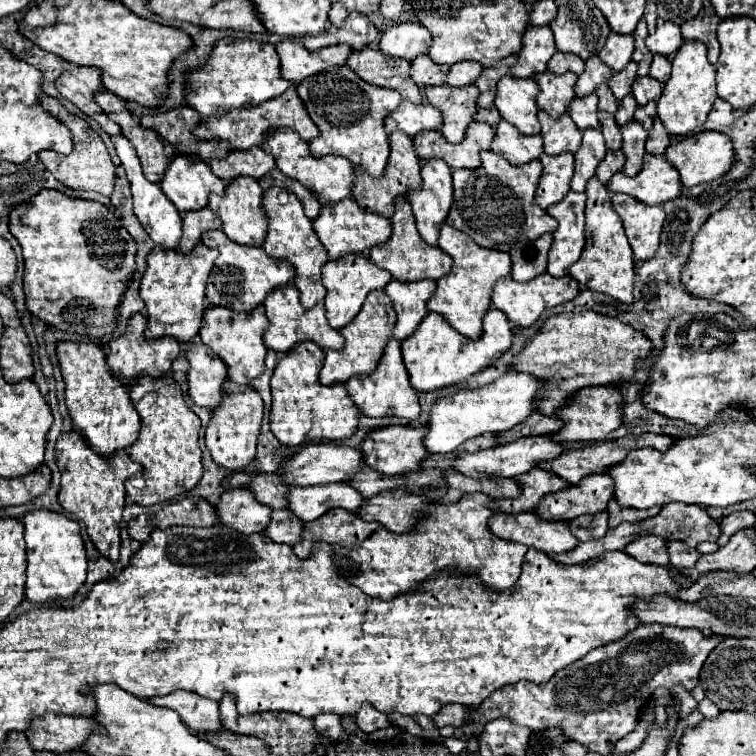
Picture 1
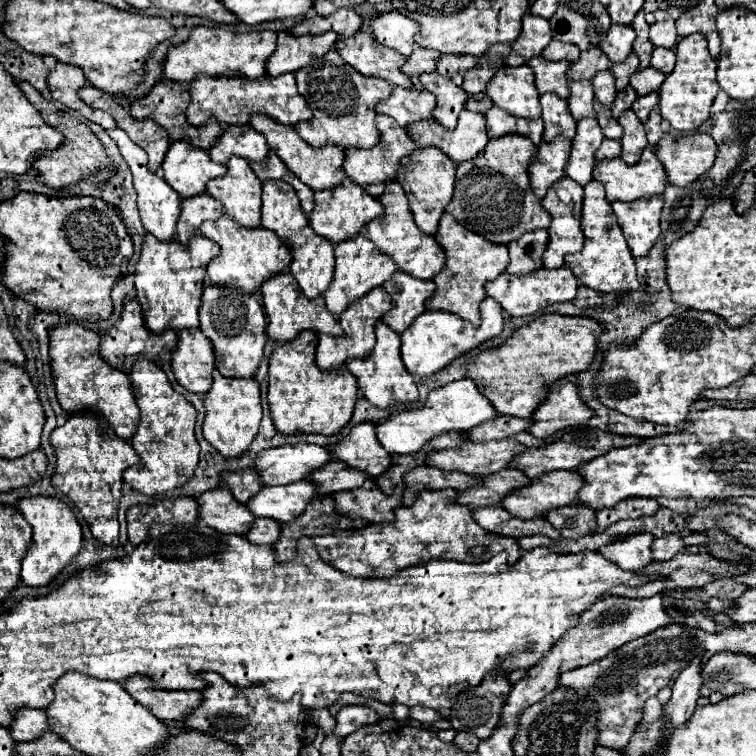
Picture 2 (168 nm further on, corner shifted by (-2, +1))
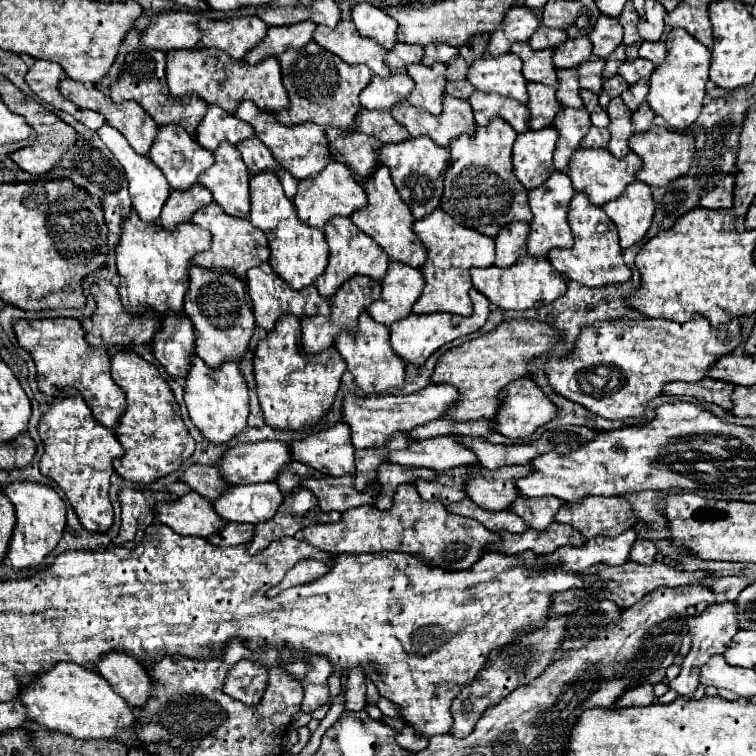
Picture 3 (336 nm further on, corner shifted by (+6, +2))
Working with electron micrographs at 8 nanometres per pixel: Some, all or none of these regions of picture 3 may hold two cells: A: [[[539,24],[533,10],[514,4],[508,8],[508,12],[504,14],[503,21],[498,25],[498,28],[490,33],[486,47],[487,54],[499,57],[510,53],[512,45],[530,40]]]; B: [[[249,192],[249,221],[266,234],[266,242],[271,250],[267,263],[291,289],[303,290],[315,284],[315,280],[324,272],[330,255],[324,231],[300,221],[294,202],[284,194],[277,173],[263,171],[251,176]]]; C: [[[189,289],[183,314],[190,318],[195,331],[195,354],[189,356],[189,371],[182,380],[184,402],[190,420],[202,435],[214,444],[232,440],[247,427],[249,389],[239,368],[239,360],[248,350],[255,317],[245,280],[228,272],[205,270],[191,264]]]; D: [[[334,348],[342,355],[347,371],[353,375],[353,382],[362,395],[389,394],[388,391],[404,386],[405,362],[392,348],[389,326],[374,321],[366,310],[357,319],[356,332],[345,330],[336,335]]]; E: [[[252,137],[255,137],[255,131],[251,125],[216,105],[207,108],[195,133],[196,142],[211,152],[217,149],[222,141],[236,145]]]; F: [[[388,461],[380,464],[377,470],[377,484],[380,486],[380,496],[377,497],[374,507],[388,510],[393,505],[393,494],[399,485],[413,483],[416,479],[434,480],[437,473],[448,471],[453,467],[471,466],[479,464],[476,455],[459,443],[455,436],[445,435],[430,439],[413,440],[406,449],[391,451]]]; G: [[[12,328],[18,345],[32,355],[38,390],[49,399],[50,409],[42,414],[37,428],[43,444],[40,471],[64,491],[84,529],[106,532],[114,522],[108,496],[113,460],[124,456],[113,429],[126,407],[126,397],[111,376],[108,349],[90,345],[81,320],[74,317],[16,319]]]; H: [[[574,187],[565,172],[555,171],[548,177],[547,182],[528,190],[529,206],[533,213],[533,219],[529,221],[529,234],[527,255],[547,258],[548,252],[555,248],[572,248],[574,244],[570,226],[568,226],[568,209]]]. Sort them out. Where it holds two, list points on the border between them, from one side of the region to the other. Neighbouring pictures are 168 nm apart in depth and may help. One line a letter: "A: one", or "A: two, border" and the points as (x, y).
A: one
B: one
C: two, border (195, 354), (212, 367), (218, 366), (226, 359), (237, 361)
D: one
E: one
F: two, border (387, 461), (396, 464), (421, 466), (437, 472)
G: two, border (49, 399), (63, 386), (72, 386), (81, 395), (91, 414), (112, 430)
H: one

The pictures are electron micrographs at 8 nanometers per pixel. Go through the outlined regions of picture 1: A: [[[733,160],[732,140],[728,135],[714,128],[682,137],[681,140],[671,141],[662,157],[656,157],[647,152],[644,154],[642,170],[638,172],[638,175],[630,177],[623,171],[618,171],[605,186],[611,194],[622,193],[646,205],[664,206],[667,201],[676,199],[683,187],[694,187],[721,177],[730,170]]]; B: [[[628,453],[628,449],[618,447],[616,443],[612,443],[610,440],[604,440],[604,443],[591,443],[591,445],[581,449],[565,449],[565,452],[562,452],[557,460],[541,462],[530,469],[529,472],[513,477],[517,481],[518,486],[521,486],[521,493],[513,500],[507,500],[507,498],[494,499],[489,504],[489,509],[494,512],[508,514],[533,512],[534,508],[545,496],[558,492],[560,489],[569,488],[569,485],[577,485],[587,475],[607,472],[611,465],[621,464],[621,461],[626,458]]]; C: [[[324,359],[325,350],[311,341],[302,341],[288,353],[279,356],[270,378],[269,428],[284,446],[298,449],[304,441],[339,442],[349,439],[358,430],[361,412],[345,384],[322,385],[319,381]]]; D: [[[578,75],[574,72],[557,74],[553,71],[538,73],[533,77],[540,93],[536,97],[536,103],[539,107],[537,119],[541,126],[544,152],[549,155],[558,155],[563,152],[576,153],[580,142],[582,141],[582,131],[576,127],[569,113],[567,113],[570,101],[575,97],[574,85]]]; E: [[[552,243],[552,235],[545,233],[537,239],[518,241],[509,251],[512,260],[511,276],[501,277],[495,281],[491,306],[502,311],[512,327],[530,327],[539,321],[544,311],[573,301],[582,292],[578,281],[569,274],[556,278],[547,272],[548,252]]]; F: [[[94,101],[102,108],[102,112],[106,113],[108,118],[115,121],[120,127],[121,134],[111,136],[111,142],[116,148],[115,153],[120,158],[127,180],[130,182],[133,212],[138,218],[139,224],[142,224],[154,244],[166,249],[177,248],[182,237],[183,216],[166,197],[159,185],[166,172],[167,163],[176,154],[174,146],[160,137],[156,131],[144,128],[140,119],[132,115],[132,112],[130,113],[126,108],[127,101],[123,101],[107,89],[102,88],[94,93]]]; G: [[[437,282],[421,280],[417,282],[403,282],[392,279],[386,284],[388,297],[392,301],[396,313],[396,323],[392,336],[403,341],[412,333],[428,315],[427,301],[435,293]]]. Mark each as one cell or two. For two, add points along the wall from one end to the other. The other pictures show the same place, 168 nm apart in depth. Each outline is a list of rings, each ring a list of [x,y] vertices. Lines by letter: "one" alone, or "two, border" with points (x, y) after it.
A: two, border (663, 155), (678, 173), (679, 181), (683, 186)
B: two, border (537, 465), (560, 476), (569, 484)
C: one
D: two, border (539, 110), (542, 109), (553, 117), (559, 116), (563, 112), (566, 113)
E: two, border (546, 272), (544, 271), (524, 281), (516, 280), (511, 275)
F: two, border (121, 135), (124, 135), (135, 149), (143, 174), (152, 182), (158, 184)
G: one

